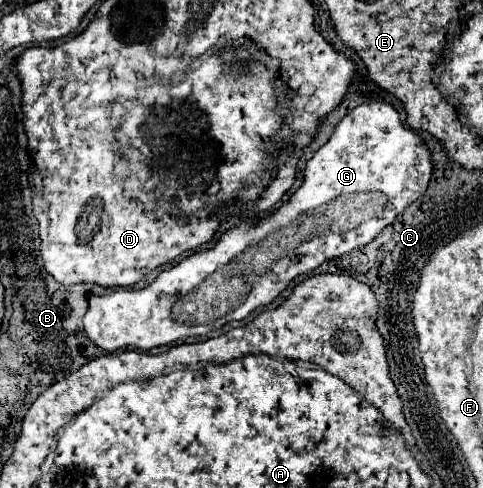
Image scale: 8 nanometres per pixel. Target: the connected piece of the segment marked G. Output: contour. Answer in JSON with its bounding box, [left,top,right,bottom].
[84,101,432,353]

